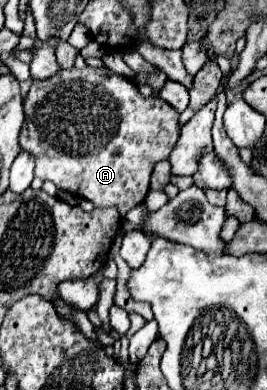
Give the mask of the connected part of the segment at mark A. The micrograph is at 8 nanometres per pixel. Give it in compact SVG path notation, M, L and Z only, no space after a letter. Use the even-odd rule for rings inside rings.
M70 67L60 69L50 79L32 81L24 107L26 121L20 131L20 147L22 151L34 155L34 175L42 181L52 181L62 191L92 201L94 207L116 207L122 217L144 201L154 165L168 159L180 133L180 115L164 99L142 97L134 81L106 67Z

